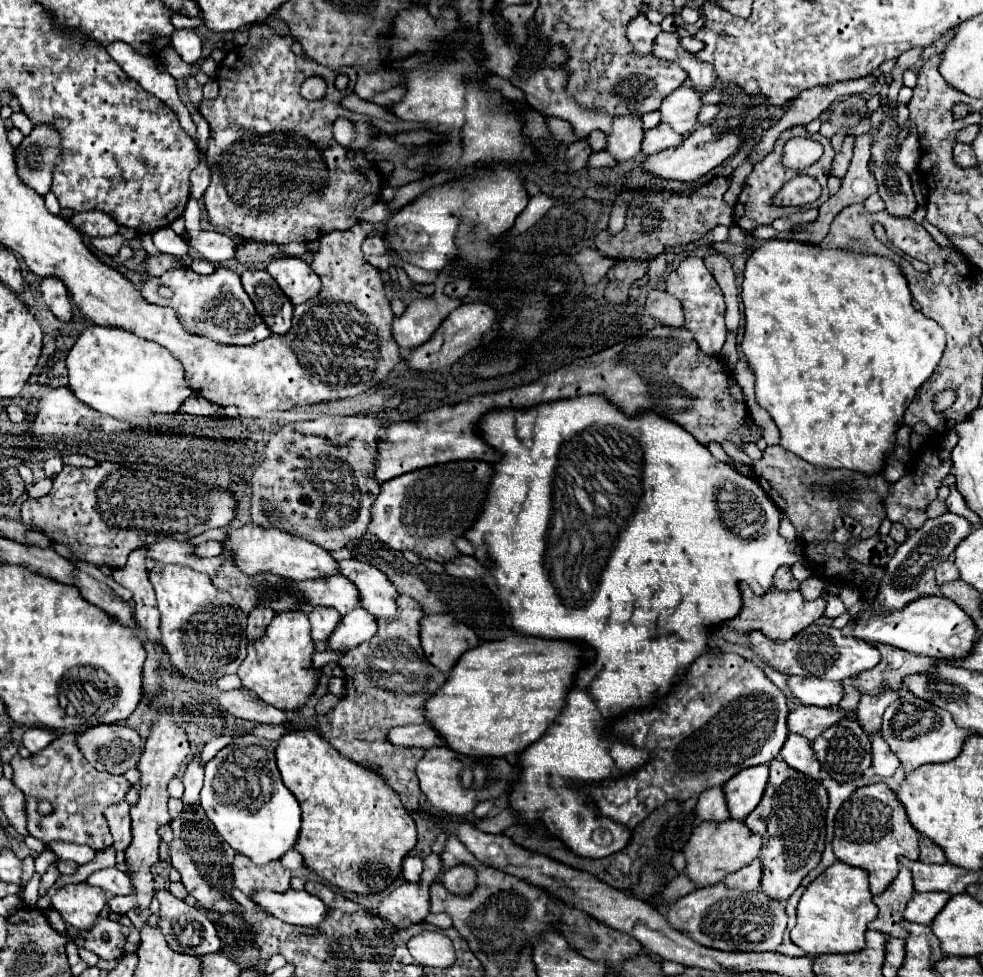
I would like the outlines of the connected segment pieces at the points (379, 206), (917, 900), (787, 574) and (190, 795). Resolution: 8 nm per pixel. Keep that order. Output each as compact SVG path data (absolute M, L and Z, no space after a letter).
M378 201L376 205L372 205L370 209L364 211L364 217L360 221L364 221L364 223L380 223L380 221L386 221L388 217L390 217L390 213L386 209L386 203Z
M914 893L906 905L904 919L930 925L932 919L942 911L948 899L950 899L948 893Z
M780 567L778 569L778 573L776 573L776 577L774 577L774 587L776 589L798 589L798 581L794 579L794 575L792 575L792 571L790 571L790 567Z
M198 751L192 757L192 761L188 763L186 773L182 777L182 783L184 783L184 797L182 797L182 801L186 805L196 805L200 789L202 789L202 781L204 781L204 769L200 765L200 751Z

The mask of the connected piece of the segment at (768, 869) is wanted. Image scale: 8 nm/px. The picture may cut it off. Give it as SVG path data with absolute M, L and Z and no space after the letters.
M780 759L770 761L768 789L764 791L760 805L748 819L744 819L744 823L764 839L760 849L760 859L764 865L760 889L768 893L768 897L786 901L796 891L804 875L818 865L826 839L826 809L828 793L820 781L804 777L804 773L788 767Z

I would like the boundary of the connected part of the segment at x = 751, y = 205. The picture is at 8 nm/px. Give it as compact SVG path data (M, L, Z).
M796 125L796 127L790 127L790 129L786 129L784 133L780 133L780 137L776 139L774 149L772 149L762 161L758 161L758 163L754 165L754 171L752 171L750 177L746 179L744 191L740 193L738 203L734 205L734 223L736 223L742 231L746 231L748 235L756 229L756 225L772 225L774 219L786 217L786 215L790 215L790 213L800 211L800 207L774 207L774 205L772 205L772 197L774 197L774 193L776 193L786 181L790 181L792 177L800 175L800 171L792 171L792 169L786 169L786 167L782 165L782 149L784 149L786 141L790 141L792 137L796 137L796 135L806 135L806 133L808 133L808 131L804 129L804 125Z

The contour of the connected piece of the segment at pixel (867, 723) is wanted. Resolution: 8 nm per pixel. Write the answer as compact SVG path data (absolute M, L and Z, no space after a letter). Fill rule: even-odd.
M884 689L884 693L878 693L878 695L862 695L858 709L856 709L858 711L858 723L862 725L862 729L870 735L880 731L884 709L890 703L894 703L898 697L900 697L900 693L890 691L890 689Z

